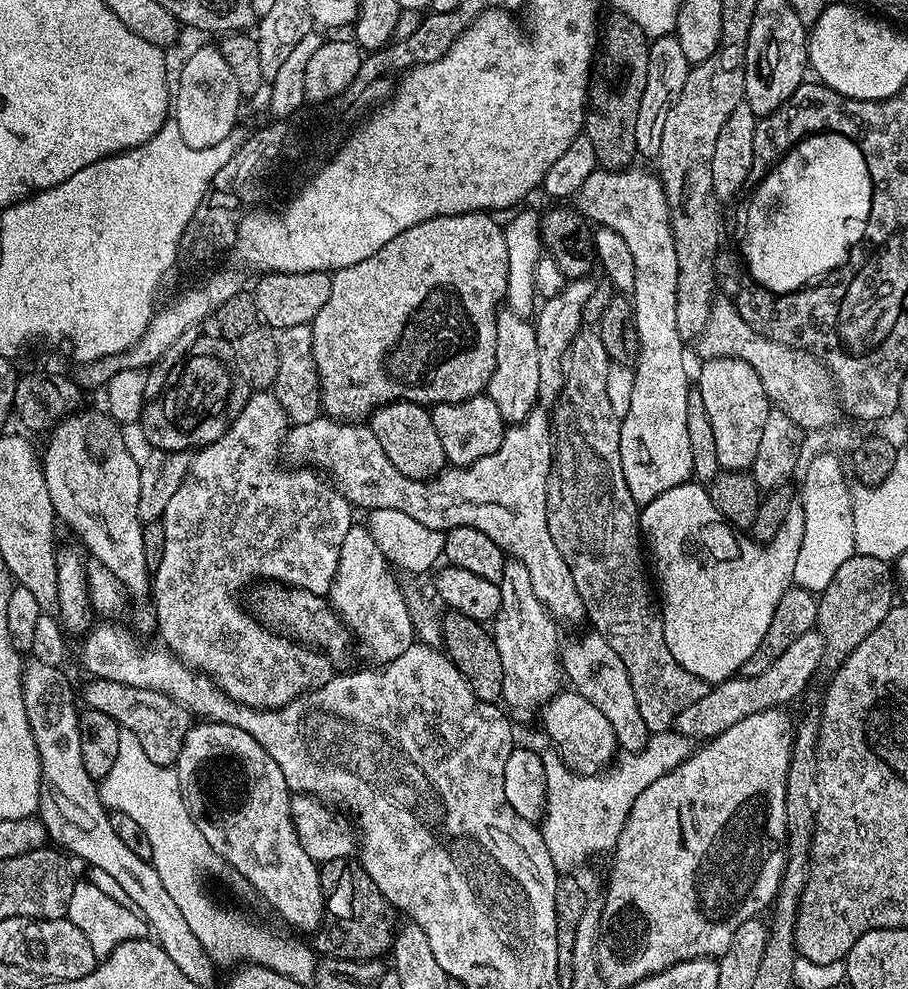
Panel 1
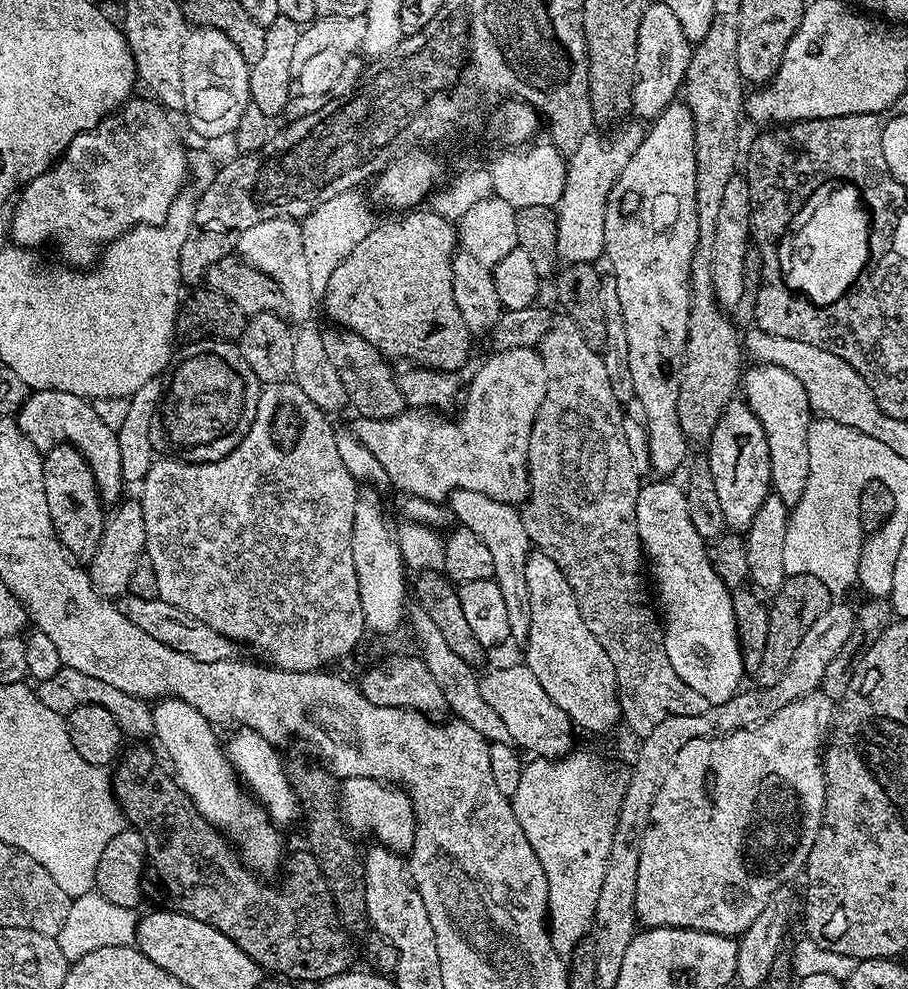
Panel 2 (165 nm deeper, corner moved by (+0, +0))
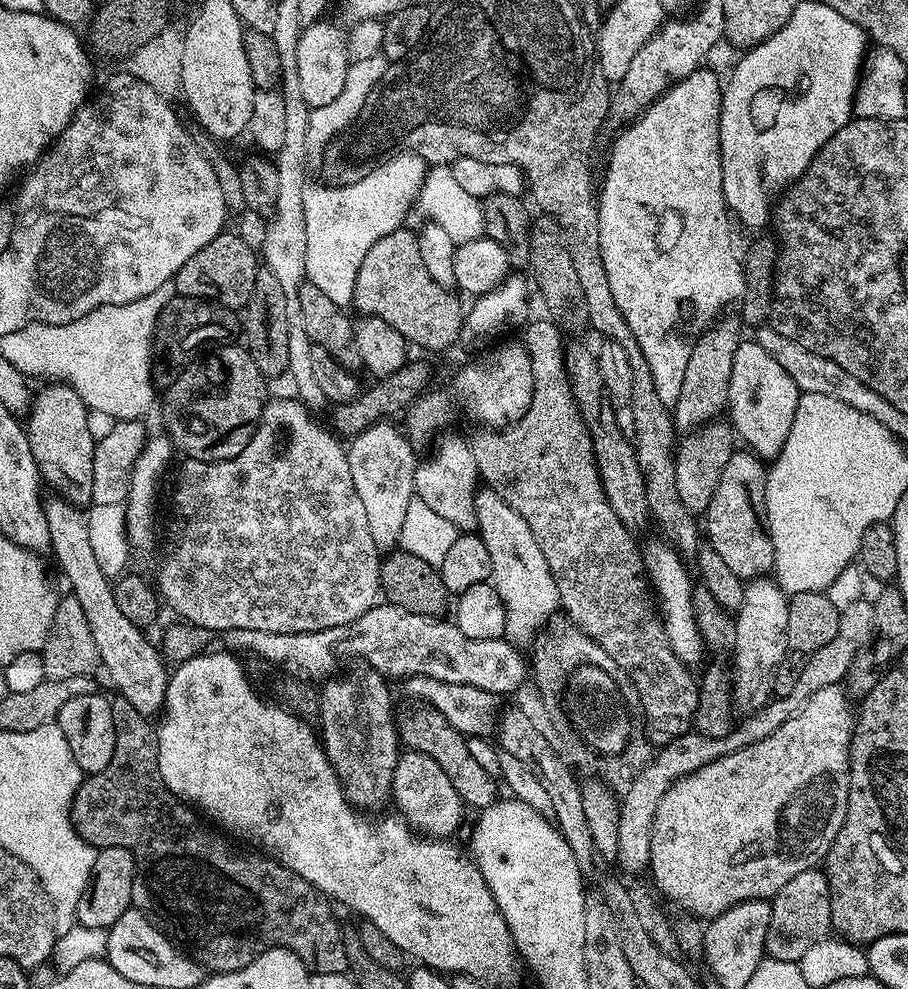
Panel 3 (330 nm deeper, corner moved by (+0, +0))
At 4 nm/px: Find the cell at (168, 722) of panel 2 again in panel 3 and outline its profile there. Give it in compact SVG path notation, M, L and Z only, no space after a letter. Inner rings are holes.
M49 495L44 500L46 526L50 526L51 555L56 555L64 576L68 579L67 586L76 593L86 612L86 619L91 626L97 642L100 662L103 671L108 671L112 684L119 695L134 710L152 718L164 707L164 695L168 689L169 669L164 669L165 661L161 653L143 636L142 628L126 618L115 602L113 585L109 577L100 569L98 558L94 558L94 546L90 546L90 530L88 517L77 505L71 504L63 496ZM157 650L157 653L156 653ZM160 658L162 661L160 661ZM164 663L164 664L163 664Z

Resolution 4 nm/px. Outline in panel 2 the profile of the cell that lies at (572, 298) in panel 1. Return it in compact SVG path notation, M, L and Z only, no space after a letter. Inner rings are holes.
M632 118L621 123L613 131L616 132L613 136L599 136L599 131L593 130L586 138L582 138L582 142L578 142L578 146L567 157L565 189L562 190L560 203L554 208L556 233L558 234L558 257L565 265L592 264L596 262L596 259L601 259L604 256L606 202L610 198L610 190L614 186L614 182L618 182L618 174L622 174L622 170L626 170L626 162L630 162L632 152L638 150L638 146L642 146L645 131L645 121L639 118Z

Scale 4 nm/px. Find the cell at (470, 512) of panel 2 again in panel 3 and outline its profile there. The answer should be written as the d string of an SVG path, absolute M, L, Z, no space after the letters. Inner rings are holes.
M443 436L435 441L437 444L432 456L425 460L423 457L415 465L415 499L426 502L426 506L430 506L430 510L435 510L441 518L446 518L446 522L454 522L458 530L472 530L476 527L476 494L480 480L472 446L465 437L463 440L460 436Z

